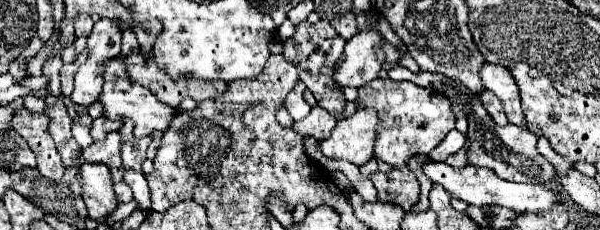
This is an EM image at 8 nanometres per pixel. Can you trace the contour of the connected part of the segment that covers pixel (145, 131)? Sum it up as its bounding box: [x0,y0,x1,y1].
[98,56,180,138]

